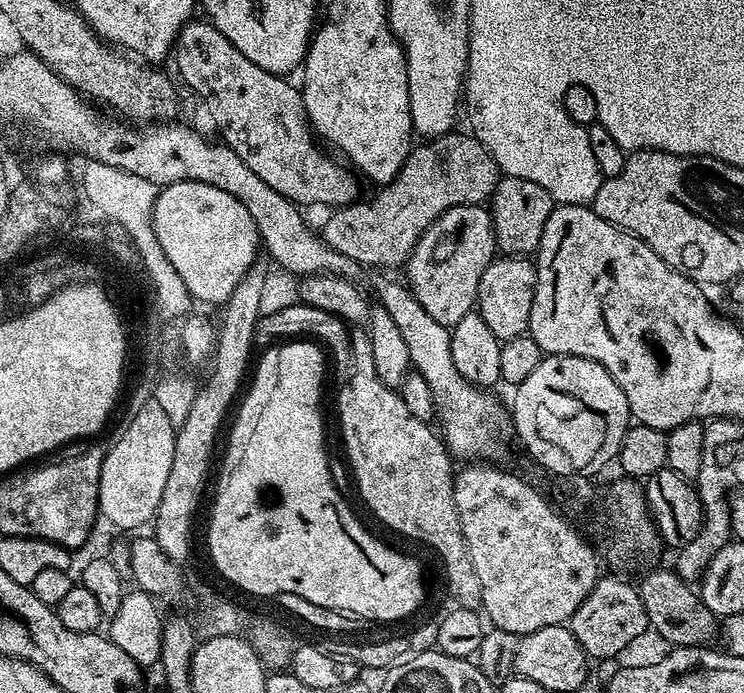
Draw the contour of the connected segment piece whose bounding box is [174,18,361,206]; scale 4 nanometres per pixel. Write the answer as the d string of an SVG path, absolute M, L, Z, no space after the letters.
M193 18L185 24L174 45L175 56L176 68L180 71L181 78L196 91L197 98L204 103L209 118L216 123L216 128L220 131L219 139L227 144L230 150L234 150L234 154L238 154L238 158L242 158L242 162L246 162L246 166L250 166L250 170L254 170L254 174L258 174L258 178L262 178L266 186L278 190L278 194L282 194L297 206L347 206L359 197L356 195L360 192L361 181L339 159L331 160L318 143L308 123L304 98L297 85L295 88L294 85L287 84L283 75L275 76L264 69L267 67L263 63L246 58L246 54L235 48L230 38L226 38L226 34L222 34L204 18Z

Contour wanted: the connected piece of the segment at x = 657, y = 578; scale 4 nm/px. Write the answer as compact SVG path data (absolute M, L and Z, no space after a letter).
M671 567L656 568L638 580L642 606L646 606L651 631L657 632L668 646L695 648L707 645L718 636L718 617L700 601L700 593Z

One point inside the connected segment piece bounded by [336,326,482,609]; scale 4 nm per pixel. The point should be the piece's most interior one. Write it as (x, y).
(404, 472)

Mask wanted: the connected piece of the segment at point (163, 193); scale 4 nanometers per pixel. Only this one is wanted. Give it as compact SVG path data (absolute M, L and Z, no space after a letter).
M185 180L182 191L184 200L172 200L171 187L159 189L152 214L154 234L170 266L178 270L178 281L185 290L204 304L224 306L238 282L258 260L256 248L258 252L261 242L254 218L250 218L250 210L234 194L226 194L218 186Z

